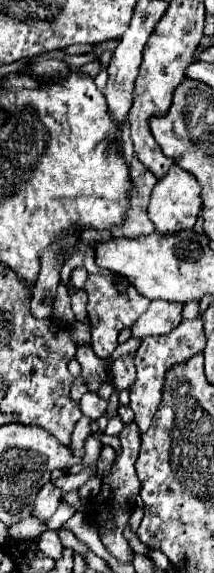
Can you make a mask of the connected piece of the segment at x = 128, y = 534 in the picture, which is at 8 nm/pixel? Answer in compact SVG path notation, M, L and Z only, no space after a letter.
M127 526L126 529L124 530L124 536L126 537L129 544L137 554L145 556L149 555L150 547L145 545L138 539L137 535L135 535L130 529L130 526Z

